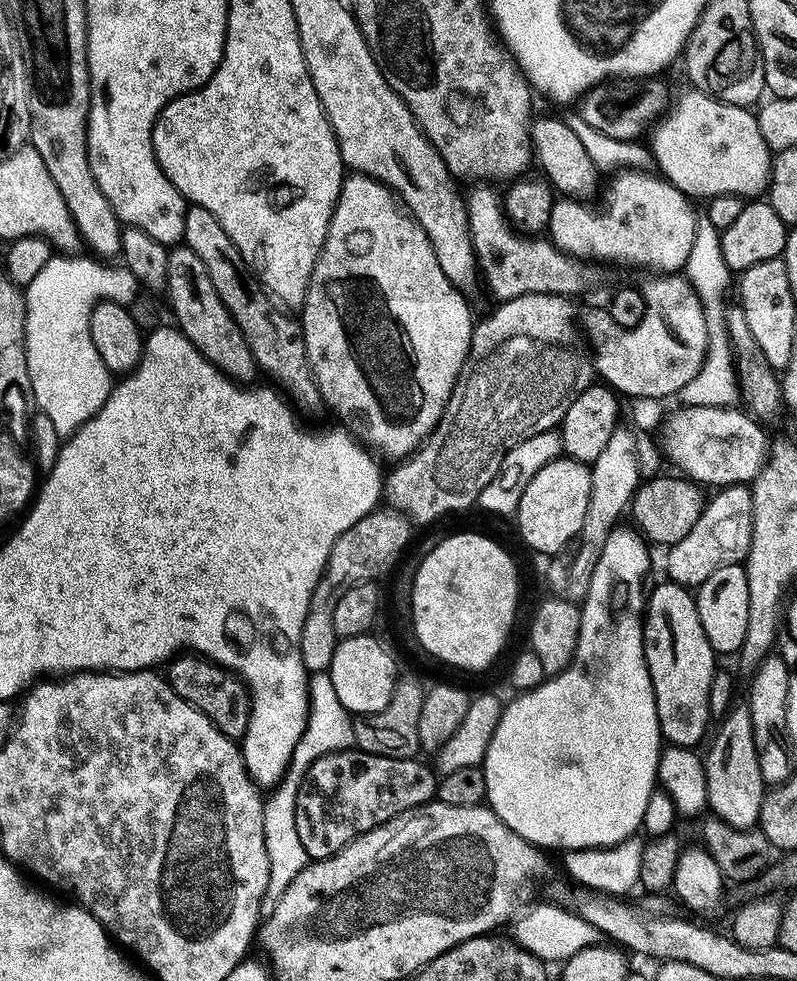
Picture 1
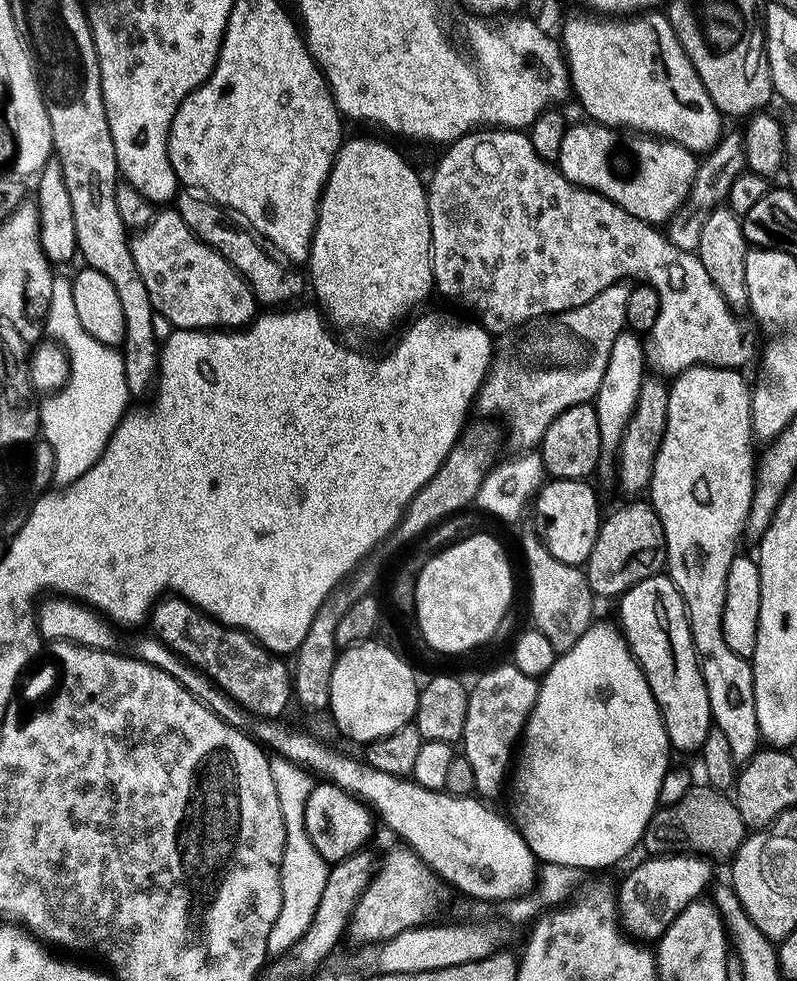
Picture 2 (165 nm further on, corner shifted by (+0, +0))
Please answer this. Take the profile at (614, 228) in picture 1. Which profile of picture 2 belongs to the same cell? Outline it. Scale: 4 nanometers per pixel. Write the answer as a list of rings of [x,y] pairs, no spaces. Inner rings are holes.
[[[573,123],[562,138],[562,150],[558,161],[560,173],[571,184],[602,194],[610,202],[622,206],[622,210],[634,214],[634,218],[645,220],[647,224],[660,226],[671,220],[692,188],[696,177],[697,153],[686,150],[681,144],[675,144],[673,140],[665,140],[658,136],[609,128],[607,124],[583,123]]]

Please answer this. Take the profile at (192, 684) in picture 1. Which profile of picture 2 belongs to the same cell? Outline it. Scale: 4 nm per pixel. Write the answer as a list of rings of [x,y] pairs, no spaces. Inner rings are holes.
[[[169,595],[167,598],[157,600],[155,608],[150,613],[151,631],[174,654],[178,654],[187,664],[192,664],[200,672],[205,672],[217,686],[223,690],[234,702],[238,702],[243,708],[256,718],[280,718],[285,714],[288,703],[293,703],[294,691],[292,689],[292,670],[289,661],[281,658],[277,653],[269,652],[260,645],[260,641],[254,636],[241,630],[230,628],[226,624],[208,616],[202,609],[193,606],[189,600],[180,596]]]

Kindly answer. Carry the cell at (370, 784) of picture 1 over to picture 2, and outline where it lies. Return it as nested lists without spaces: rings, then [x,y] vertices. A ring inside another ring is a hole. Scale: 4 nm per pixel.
[[[313,783],[310,798],[306,798],[304,825],[310,842],[314,842],[314,850],[318,850],[329,865],[353,856],[367,845],[364,843],[372,836],[372,820],[374,824],[374,813],[363,800],[342,790],[337,784]]]

